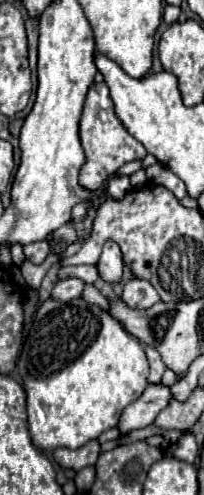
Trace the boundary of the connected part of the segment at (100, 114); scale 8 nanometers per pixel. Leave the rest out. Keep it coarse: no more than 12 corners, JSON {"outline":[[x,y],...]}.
{"outline":[[105,82],[89,88],[81,116],[87,162],[79,184],[97,190],[143,144],[115,116]]}

